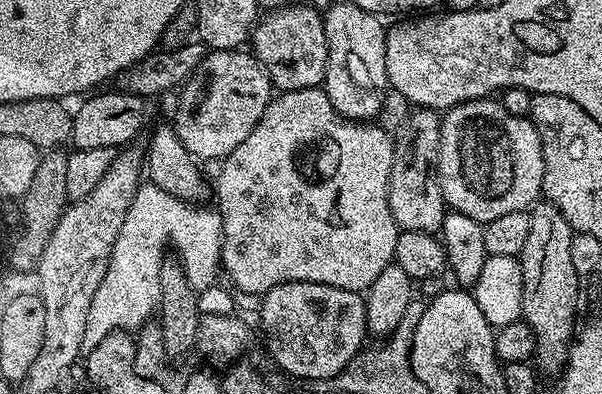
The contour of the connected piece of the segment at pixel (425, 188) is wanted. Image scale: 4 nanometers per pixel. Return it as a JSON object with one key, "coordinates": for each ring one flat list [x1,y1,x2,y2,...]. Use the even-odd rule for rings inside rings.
{"coordinates":[[430,107,412,110,407,124,394,136,395,156,389,177,389,209,403,231,435,233,442,228,445,214,443,194,439,188,440,112]]}

